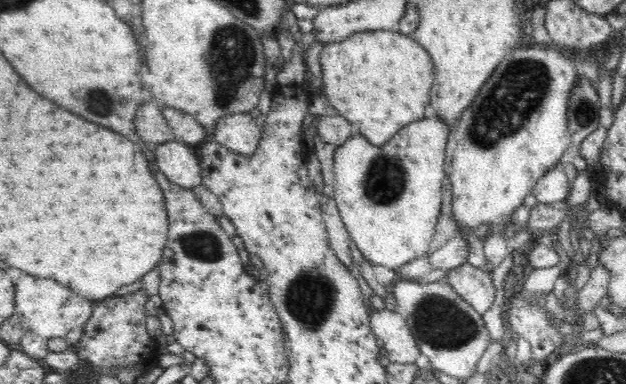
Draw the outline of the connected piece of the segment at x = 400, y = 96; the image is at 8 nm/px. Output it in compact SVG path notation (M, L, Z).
M373 30L369 32L353 32L349 34L347 38L337 43L329 43L321 49L321 72L323 75L323 94L326 95L330 102L330 108L333 108L333 112L341 115L345 120L348 120L351 124L357 124L359 126L359 134L363 135L371 144L377 146L383 146L387 144L403 126L417 122L421 118L425 118L426 107L430 104L430 92L433 86L433 63L430 54L419 45L412 36L404 35L399 31L393 32L392 30Z

